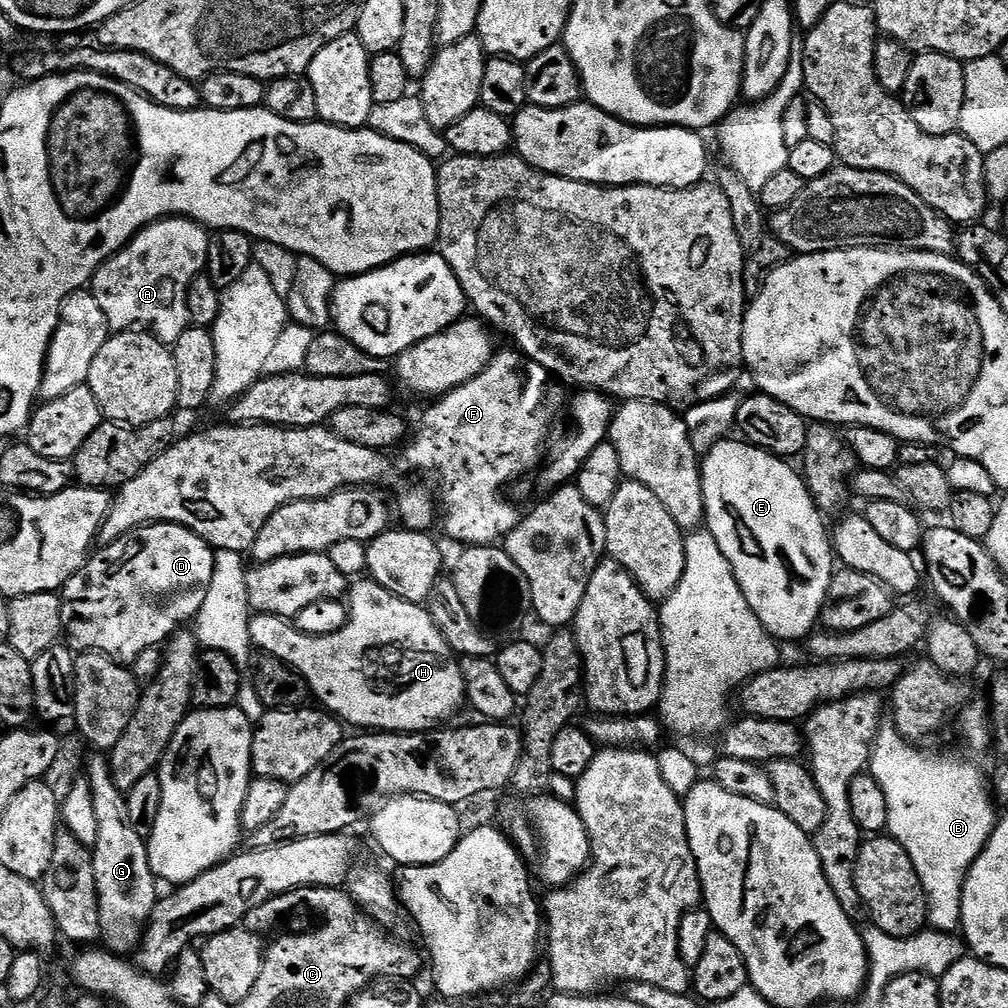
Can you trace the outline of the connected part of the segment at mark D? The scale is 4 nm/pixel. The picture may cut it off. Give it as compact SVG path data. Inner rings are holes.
M145 524L99 550L100 553L89 555L87 564L64 584L60 596L63 635L77 653L100 652L128 666L142 650L160 648L181 626L187 625L187 620L189 623L195 618L202 602L206 602L206 590L210 590L216 552L211 544L181 524Z

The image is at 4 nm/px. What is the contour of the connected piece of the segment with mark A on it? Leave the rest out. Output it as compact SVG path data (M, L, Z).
M169 218L148 224L125 246L102 264L90 281L90 290L94 294L102 314L106 314L106 322L113 333L143 330L166 345L174 345L178 338L190 327L188 322L188 306L186 296L190 290L190 282L206 269L206 250L210 232L203 224L195 220Z

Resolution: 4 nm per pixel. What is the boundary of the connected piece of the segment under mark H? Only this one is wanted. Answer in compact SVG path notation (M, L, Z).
M360 578L351 585L350 591L347 593L346 601L352 607L352 617L345 622L344 628L340 628L337 632L328 632L325 636L311 636L308 632L299 632L295 628L295 623L283 620L280 616L262 616L253 615L250 622L250 638L252 639L253 649L270 654L274 658L278 658L282 662L286 662L294 670L298 670L302 674L302 678L306 678L311 695L321 700L323 707L331 712L333 716L339 718L345 725L351 726L356 730L379 730L381 732L427 732L435 729L441 722L448 722L452 715L466 704L466 695L464 687L463 672L460 669L461 661L458 659L452 647L446 642L446 638L442 638L442 634L438 630L438 626L434 626L432 615L428 613L427 607L411 604L402 598L398 598L394 594L390 594L383 586L377 584L371 578Z

